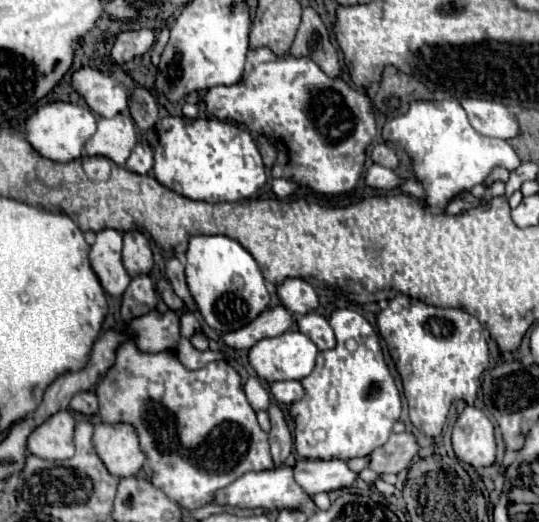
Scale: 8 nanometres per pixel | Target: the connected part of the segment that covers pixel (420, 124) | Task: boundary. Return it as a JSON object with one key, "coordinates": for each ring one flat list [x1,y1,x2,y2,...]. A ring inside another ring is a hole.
{"coordinates":[[456,98,412,102,406,114,396,116,384,124,382,138,398,140,398,144,406,150,414,174,424,186,426,204,430,208,444,208,456,194,468,192,476,184,482,184,488,178,488,172,496,166,514,170,520,164,518,156,512,152,506,140,488,138,474,132,474,128,470,128,468,116],[478,154,486,156,486,162,494,162,494,164,476,164]]}

